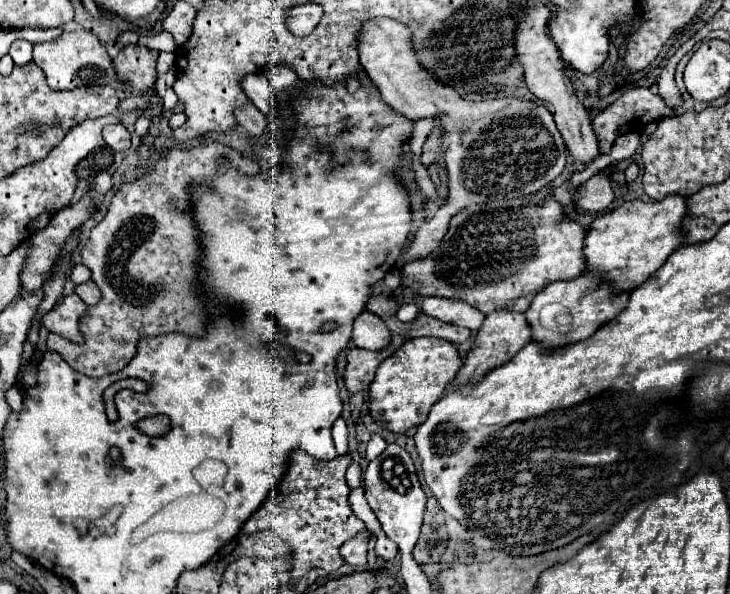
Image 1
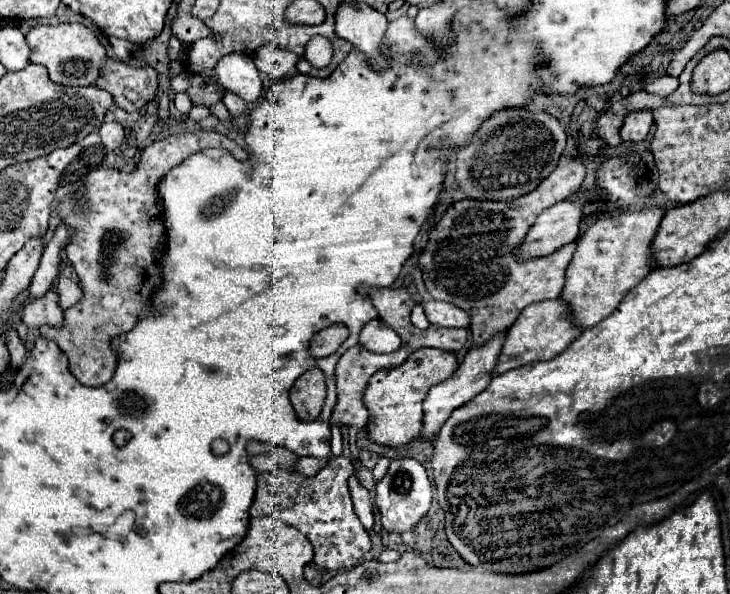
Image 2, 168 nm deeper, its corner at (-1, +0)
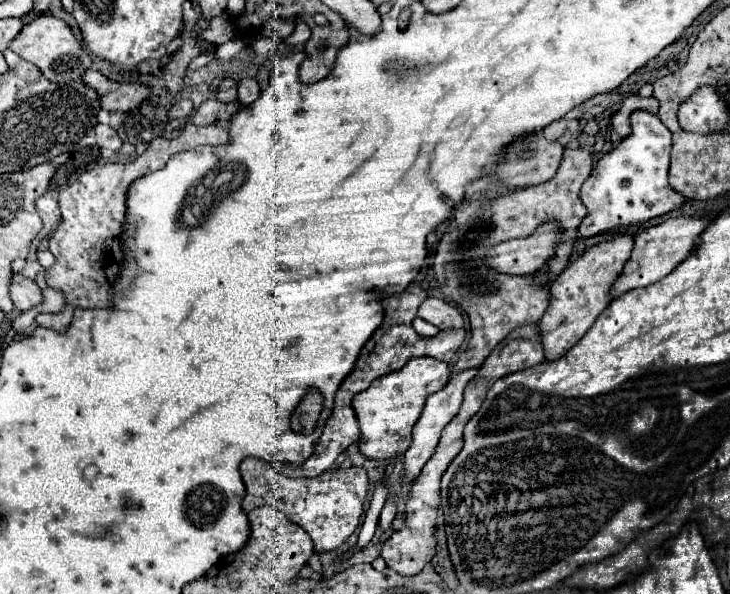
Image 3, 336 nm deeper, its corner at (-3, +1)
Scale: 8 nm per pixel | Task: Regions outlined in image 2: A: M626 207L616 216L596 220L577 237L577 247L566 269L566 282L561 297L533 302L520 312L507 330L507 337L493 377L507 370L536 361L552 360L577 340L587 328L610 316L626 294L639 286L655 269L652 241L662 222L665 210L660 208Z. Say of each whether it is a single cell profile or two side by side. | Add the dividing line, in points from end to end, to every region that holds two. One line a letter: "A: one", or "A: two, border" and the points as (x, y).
A: two, border (561, 296), (571, 308), (574, 320), (585, 328)

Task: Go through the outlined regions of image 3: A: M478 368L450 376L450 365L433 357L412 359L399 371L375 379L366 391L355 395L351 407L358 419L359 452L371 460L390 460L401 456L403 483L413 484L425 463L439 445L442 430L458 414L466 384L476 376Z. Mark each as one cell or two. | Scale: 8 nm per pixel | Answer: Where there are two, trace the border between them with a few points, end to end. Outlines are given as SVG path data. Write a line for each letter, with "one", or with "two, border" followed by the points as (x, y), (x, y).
A: two, border (451, 376), (444, 386), (426, 398), (418, 420), (411, 429), (409, 446), (402, 456)

